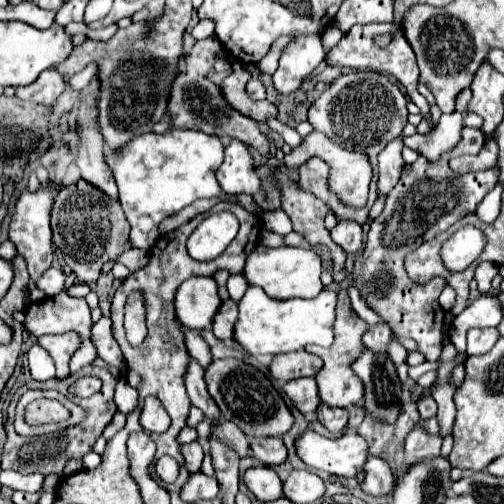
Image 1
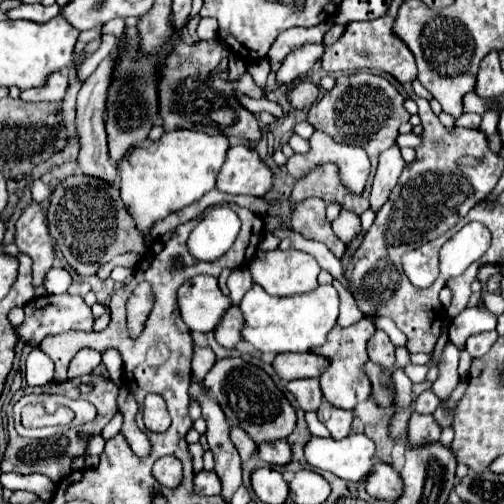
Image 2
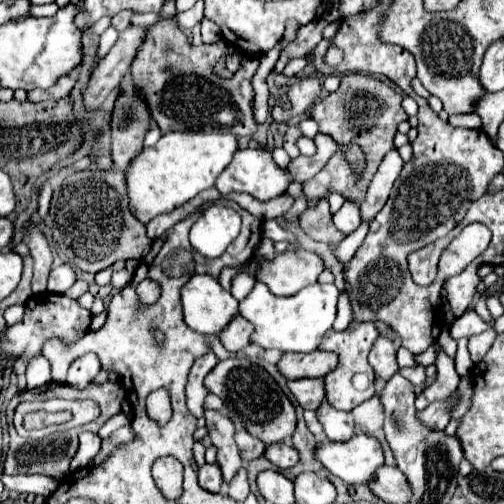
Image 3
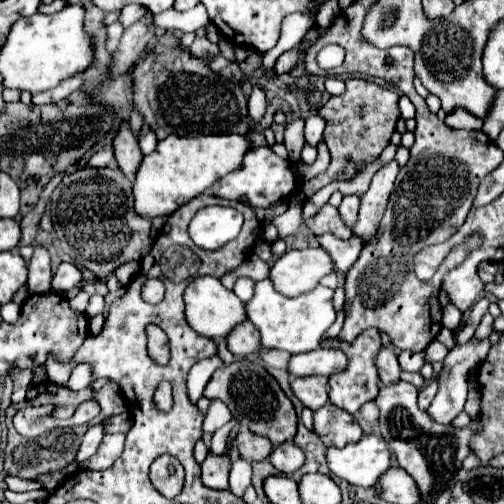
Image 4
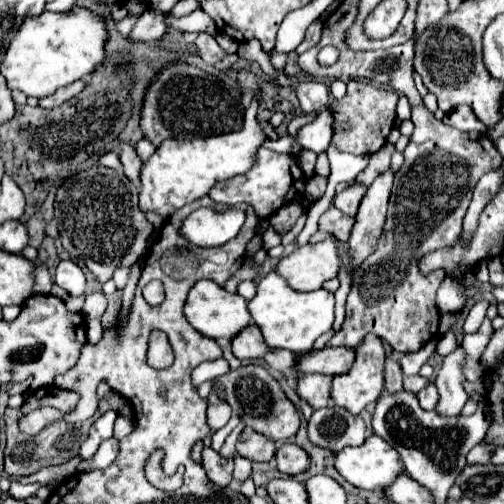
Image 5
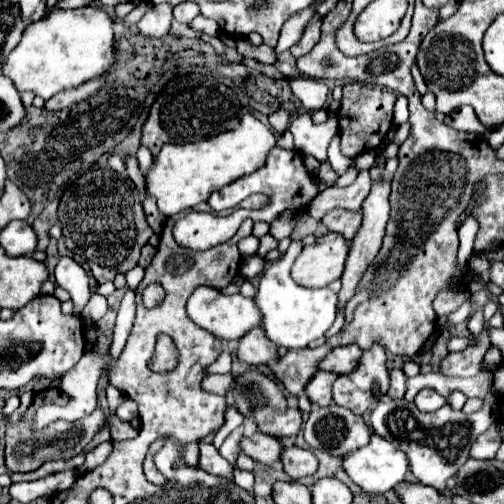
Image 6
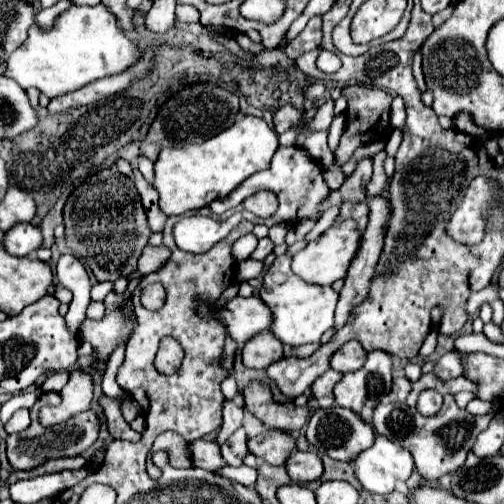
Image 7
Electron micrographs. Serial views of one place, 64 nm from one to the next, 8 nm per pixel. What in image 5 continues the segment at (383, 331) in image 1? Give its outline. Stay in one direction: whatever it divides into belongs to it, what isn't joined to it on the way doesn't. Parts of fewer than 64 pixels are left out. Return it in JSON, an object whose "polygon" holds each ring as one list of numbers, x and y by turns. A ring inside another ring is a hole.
{"polygon":[[392,358,384,360,384,386,388,392,402,390,402,368]]}

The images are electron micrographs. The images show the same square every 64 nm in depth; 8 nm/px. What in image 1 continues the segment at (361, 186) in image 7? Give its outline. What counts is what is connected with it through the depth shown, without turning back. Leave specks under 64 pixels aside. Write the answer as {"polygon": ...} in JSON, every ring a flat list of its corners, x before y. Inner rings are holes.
{"polygon":[[338,222,330,236,336,244,340,244,340,248,344,248,346,254,362,250,362,226,356,222]]}

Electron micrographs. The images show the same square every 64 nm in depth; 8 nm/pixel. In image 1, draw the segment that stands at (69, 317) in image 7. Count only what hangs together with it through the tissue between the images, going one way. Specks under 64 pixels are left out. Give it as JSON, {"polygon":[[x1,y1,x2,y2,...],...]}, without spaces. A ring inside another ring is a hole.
{"polygon":[[48,268,40,280,36,282,36,286,46,294,46,296,56,296,62,288,64,288,64,272,56,270,56,268]]}

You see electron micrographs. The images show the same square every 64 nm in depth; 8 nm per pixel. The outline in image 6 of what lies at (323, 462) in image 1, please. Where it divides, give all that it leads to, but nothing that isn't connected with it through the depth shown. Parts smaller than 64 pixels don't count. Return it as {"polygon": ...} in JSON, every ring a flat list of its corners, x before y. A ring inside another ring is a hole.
{"polygon":[[372,434,364,448,344,454,342,468,364,492,382,494,404,480,408,460,394,444]]}

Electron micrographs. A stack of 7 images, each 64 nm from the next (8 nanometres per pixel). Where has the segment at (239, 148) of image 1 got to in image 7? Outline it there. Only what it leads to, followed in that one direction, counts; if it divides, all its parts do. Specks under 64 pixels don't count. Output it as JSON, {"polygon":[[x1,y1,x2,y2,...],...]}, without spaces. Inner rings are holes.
{"polygon":[[290,146,290,148,278,148,276,154,272,156,272,162,270,162,270,168,268,170,262,170,262,172,256,172,252,174,250,178,246,178,236,190,232,190,228,196,224,198,216,198,212,200,210,208,214,214,222,214,234,206,238,206,242,200,246,200,248,196,252,196,254,192,260,192,260,190,270,190,278,196,278,210,268,216,268,220,264,218,258,218,258,222,262,224,268,224,268,226,274,226,274,224,280,224,280,222,286,222,286,224,296,224,300,220,308,220,308,218,318,218,318,206,320,202,328,196,330,188,326,186,324,178,322,178,322,166,318,162,314,162,310,158,310,154,302,148,296,148,296,146]]}

